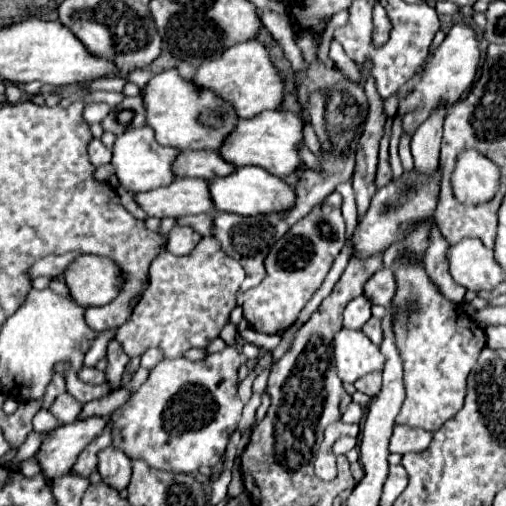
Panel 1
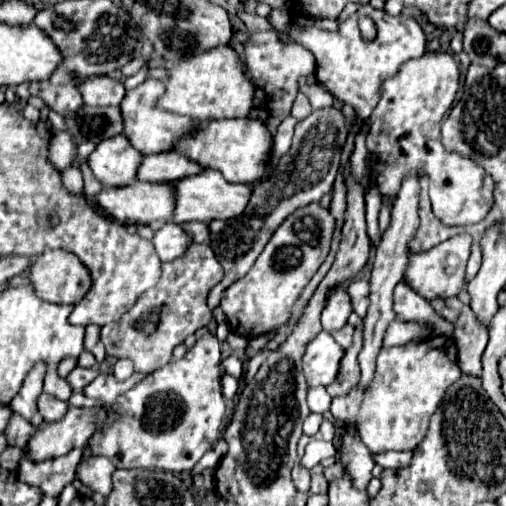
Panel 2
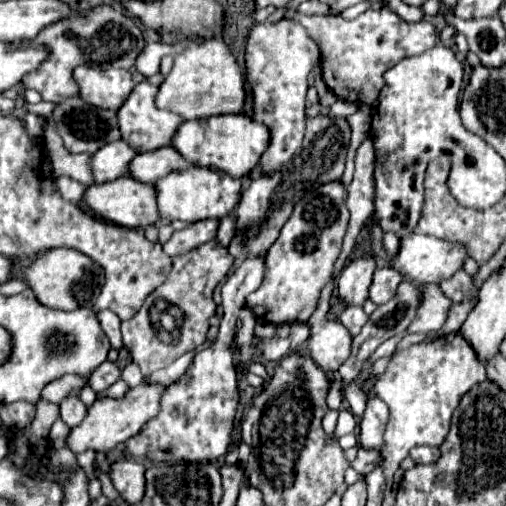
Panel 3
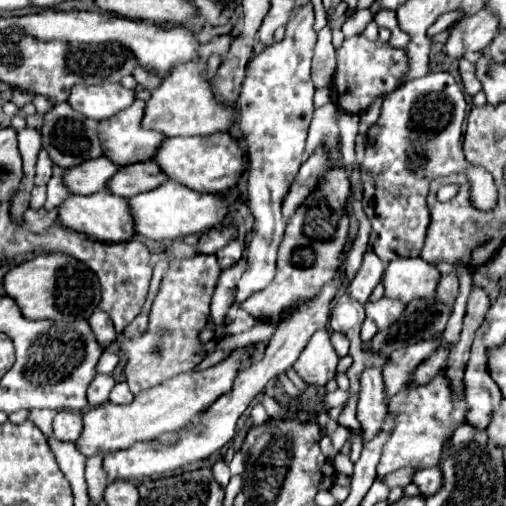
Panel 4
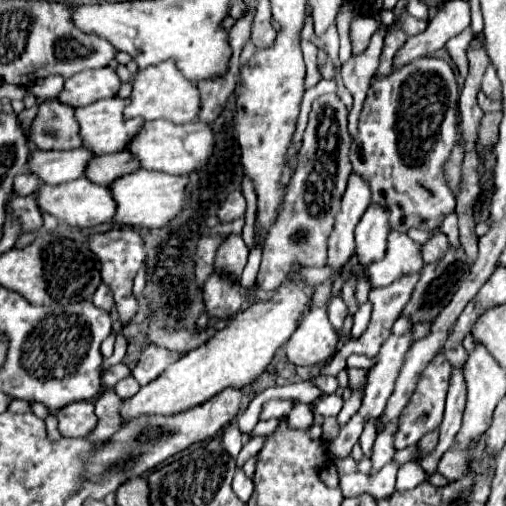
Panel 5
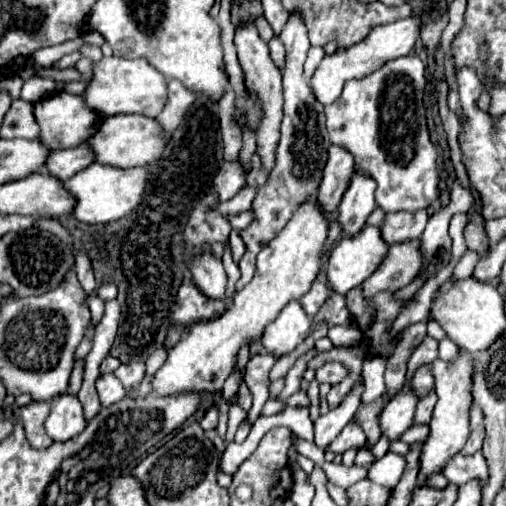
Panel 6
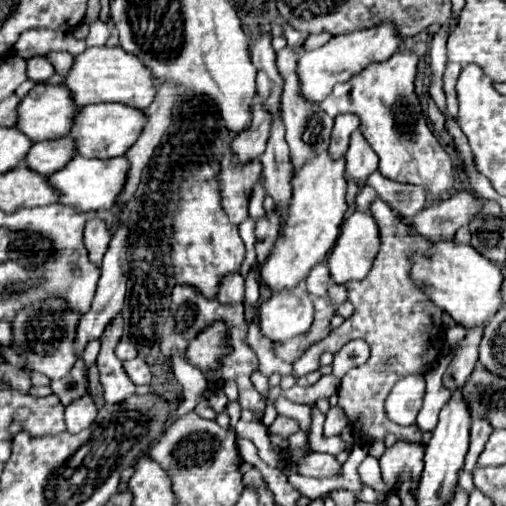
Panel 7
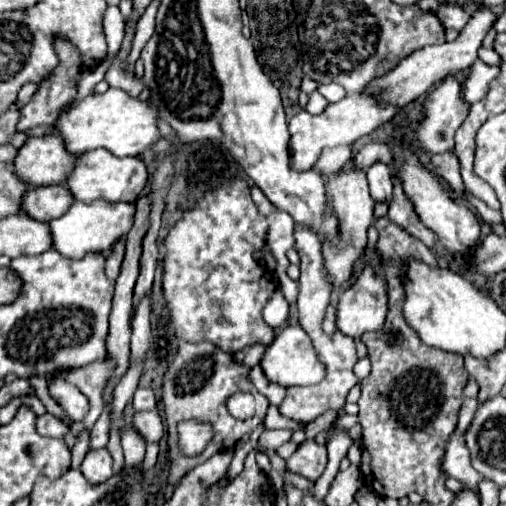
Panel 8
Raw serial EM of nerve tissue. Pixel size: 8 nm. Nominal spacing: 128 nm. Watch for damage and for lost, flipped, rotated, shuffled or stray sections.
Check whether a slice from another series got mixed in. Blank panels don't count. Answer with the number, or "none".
none

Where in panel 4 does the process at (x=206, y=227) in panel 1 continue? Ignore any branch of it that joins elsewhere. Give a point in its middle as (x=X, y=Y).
(x=230, y=255)

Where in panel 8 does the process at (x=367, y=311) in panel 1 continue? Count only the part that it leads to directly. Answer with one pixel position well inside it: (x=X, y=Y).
(x=379, y=175)

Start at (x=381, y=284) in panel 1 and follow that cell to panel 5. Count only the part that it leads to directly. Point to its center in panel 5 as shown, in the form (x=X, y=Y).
(x=388, y=302)

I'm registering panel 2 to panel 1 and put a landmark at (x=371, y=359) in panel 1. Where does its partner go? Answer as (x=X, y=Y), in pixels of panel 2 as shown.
(x=350, y=368)

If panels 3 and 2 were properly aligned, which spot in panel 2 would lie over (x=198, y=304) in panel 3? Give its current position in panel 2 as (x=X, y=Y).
(x=179, y=308)

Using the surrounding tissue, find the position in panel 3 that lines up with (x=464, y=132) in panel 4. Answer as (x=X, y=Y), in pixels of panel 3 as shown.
(x=461, y=109)

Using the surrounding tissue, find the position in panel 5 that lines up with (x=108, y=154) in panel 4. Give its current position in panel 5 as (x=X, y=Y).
(x=106, y=141)

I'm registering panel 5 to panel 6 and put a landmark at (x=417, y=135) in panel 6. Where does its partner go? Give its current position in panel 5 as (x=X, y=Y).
(x=437, y=144)

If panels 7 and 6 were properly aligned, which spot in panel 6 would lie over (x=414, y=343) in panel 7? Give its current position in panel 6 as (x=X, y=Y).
(x=403, y=361)

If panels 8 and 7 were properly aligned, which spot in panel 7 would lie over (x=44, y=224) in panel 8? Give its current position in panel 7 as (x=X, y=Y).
(x=22, y=182)

